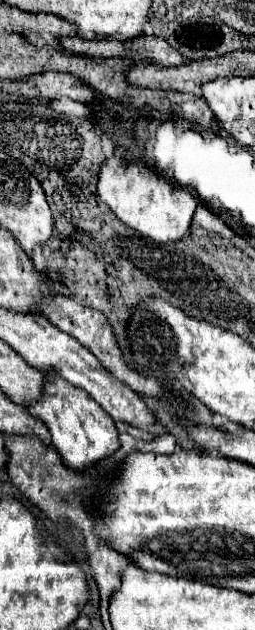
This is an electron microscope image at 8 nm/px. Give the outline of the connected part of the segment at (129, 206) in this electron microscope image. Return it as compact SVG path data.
M112 156L102 164L98 194L118 220L154 242L180 240L190 230L198 206L198 200L190 192L174 188L170 182L166 182L166 178L158 178L158 174L154 174L142 160L130 162L124 156Z

